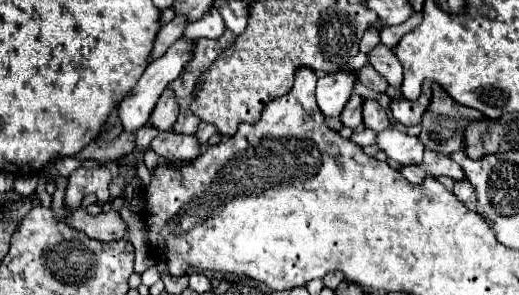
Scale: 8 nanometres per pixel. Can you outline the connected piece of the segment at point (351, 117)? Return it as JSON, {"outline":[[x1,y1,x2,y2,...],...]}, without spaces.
{"outline":[[352,94,344,112,340,114,340,120,344,122,344,126,350,126,350,128,358,128,362,124,362,96]]}

